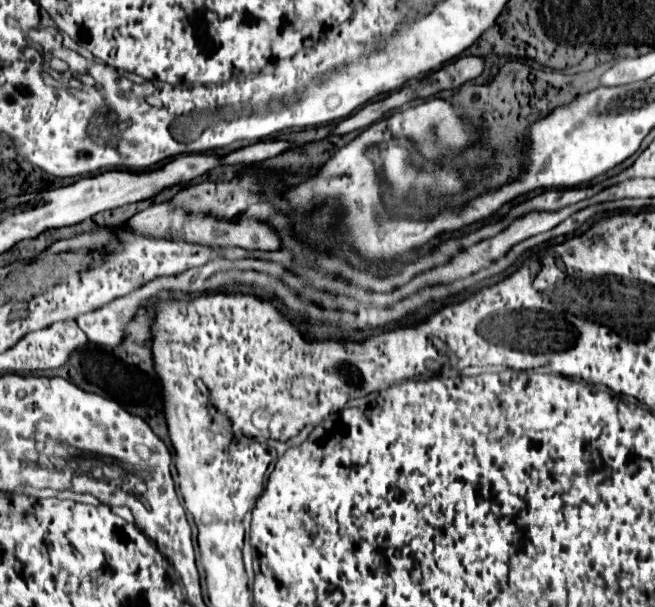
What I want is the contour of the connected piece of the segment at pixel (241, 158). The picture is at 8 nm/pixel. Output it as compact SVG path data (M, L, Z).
M260 141L254 145L248 145L244 149L238 149L230 155L226 155L226 165L232 163L262 163L266 159L272 159L276 155L280 155L282 151L288 149L290 143L284 141Z

